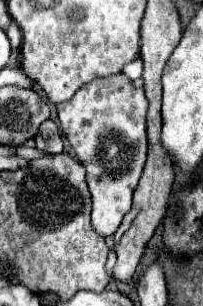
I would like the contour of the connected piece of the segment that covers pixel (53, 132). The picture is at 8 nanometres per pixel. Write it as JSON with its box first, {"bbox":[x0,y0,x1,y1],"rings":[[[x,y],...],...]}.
{"bbox":[35,119,63,153],"rings":[[[51,119],[41,123],[39,133],[35,137],[35,147],[45,153],[61,153],[63,151],[63,139],[59,135],[57,125]]]}

